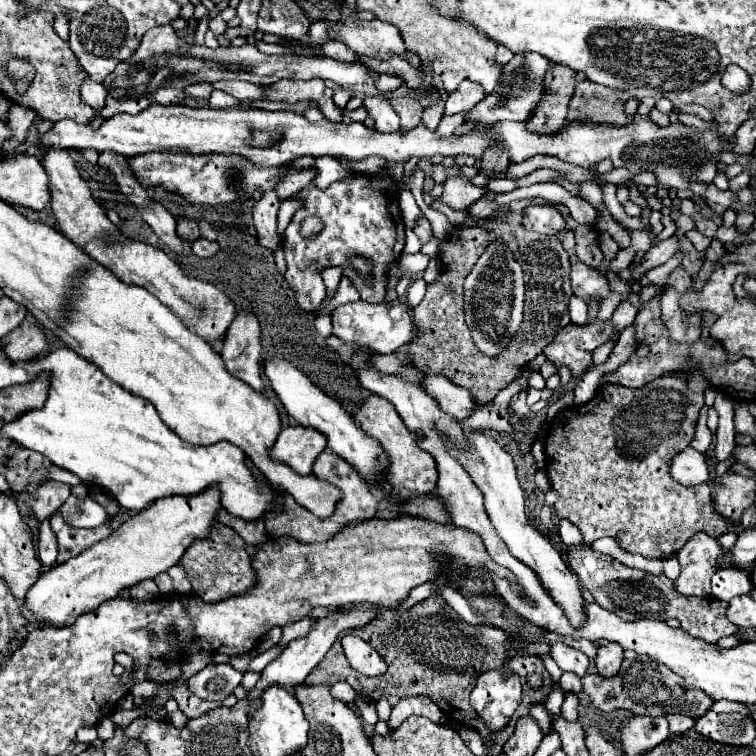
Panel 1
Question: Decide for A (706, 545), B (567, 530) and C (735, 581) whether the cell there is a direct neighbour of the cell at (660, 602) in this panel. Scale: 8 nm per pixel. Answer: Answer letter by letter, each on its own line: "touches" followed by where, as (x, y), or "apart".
A: touches (690, 595)
B: touches (577, 544)
C: touches (718, 599)

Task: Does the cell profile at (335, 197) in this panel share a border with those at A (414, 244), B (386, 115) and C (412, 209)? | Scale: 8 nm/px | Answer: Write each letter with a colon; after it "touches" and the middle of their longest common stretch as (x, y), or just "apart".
A: touches (404, 240)
B: apart
C: touches (400, 211)

